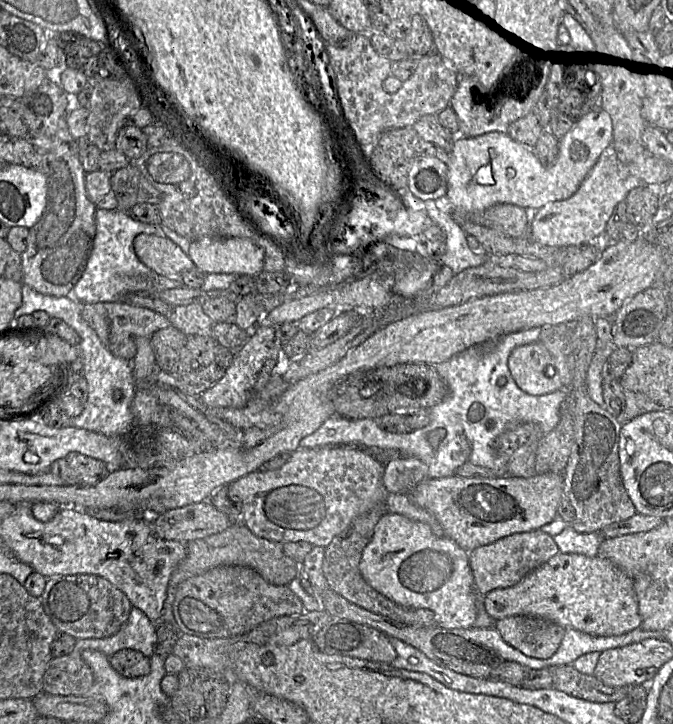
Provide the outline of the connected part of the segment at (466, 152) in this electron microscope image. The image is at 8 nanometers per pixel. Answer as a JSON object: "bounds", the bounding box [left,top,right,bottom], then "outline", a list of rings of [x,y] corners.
{"bounds":[445,108,612,213],"outline":[[[601,108],[587,113],[558,142],[558,155],[551,167],[544,167],[532,148],[512,140],[507,133],[492,132],[477,137],[456,137],[448,155],[447,192],[445,200],[456,208],[483,213],[488,208],[506,203],[538,210],[547,204],[570,198],[598,161],[603,150],[612,143],[612,122]]]}

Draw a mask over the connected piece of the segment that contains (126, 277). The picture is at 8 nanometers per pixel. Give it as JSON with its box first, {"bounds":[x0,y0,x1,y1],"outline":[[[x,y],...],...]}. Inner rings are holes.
{"bounds":[67,209,182,304],"outline":[[[97,209],[95,213],[96,234],[93,248],[86,268],[67,294],[78,303],[91,304],[99,302],[117,302],[126,293],[150,290],[150,293],[159,293],[168,289],[179,288],[182,285],[181,276],[160,276],[137,258],[133,249],[133,240],[139,234],[153,234],[165,236],[159,225],[145,224],[133,219],[128,211],[120,209]]]}

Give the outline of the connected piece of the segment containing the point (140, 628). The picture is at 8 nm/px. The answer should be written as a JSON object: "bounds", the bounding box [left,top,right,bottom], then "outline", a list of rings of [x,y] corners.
{"bounds":[74,606,156,658],"outline":[[[132,606],[129,617],[122,628],[106,638],[76,640],[74,650],[95,650],[110,657],[123,649],[141,652],[150,658],[155,651],[156,623],[152,622],[141,610]]]}

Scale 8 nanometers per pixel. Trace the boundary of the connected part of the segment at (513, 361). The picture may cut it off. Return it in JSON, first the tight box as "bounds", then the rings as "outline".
{"bounds":[508,341,563,395],"outline":[[[539,341],[514,348],[508,358],[508,369],[516,385],[530,395],[563,388],[550,352]]]}

